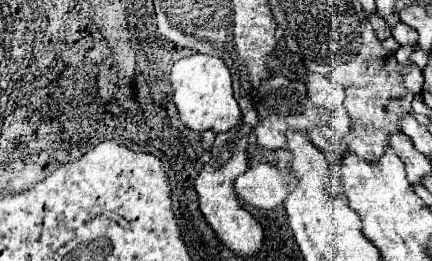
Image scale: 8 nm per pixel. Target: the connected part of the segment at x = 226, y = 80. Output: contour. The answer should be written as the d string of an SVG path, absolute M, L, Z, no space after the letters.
M193 53L179 59L171 69L171 85L177 111L183 117L183 123L193 131L203 133L207 129L213 129L215 133L223 133L239 123L241 111L233 97L231 71L221 57Z

